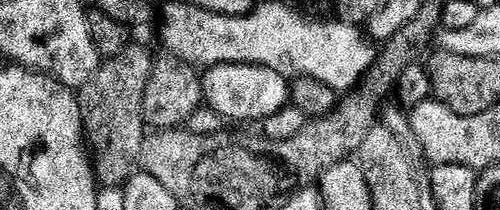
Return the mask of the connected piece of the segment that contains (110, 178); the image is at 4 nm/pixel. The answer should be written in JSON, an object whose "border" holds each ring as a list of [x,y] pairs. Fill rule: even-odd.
{"border":[[[129,44],[116,57],[109,57],[101,64],[100,69],[84,85],[79,86],[78,100],[80,114],[84,120],[84,131],[87,144],[90,146],[92,168],[96,171],[97,182],[106,189],[119,189],[124,186],[132,174],[137,172],[140,156],[146,136],[143,101],[146,99],[147,84],[150,83],[153,54],[148,54],[142,46]]]}

